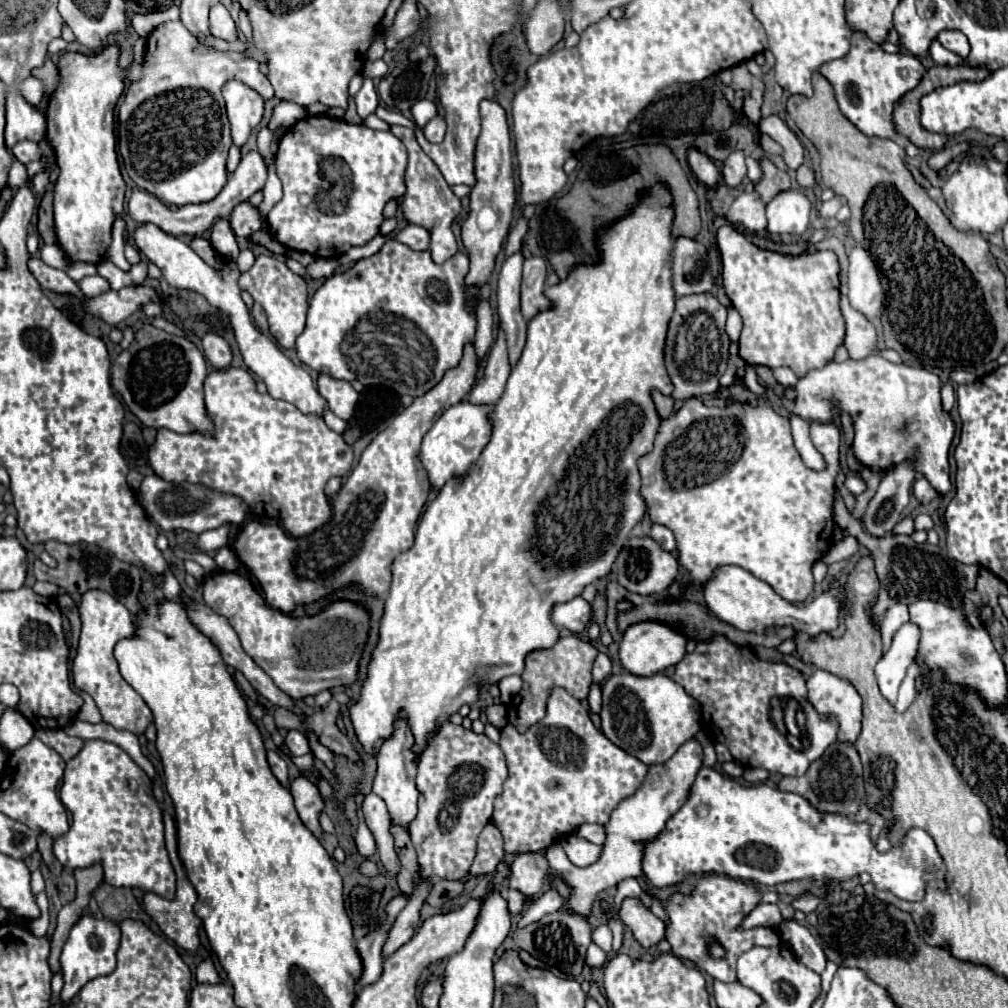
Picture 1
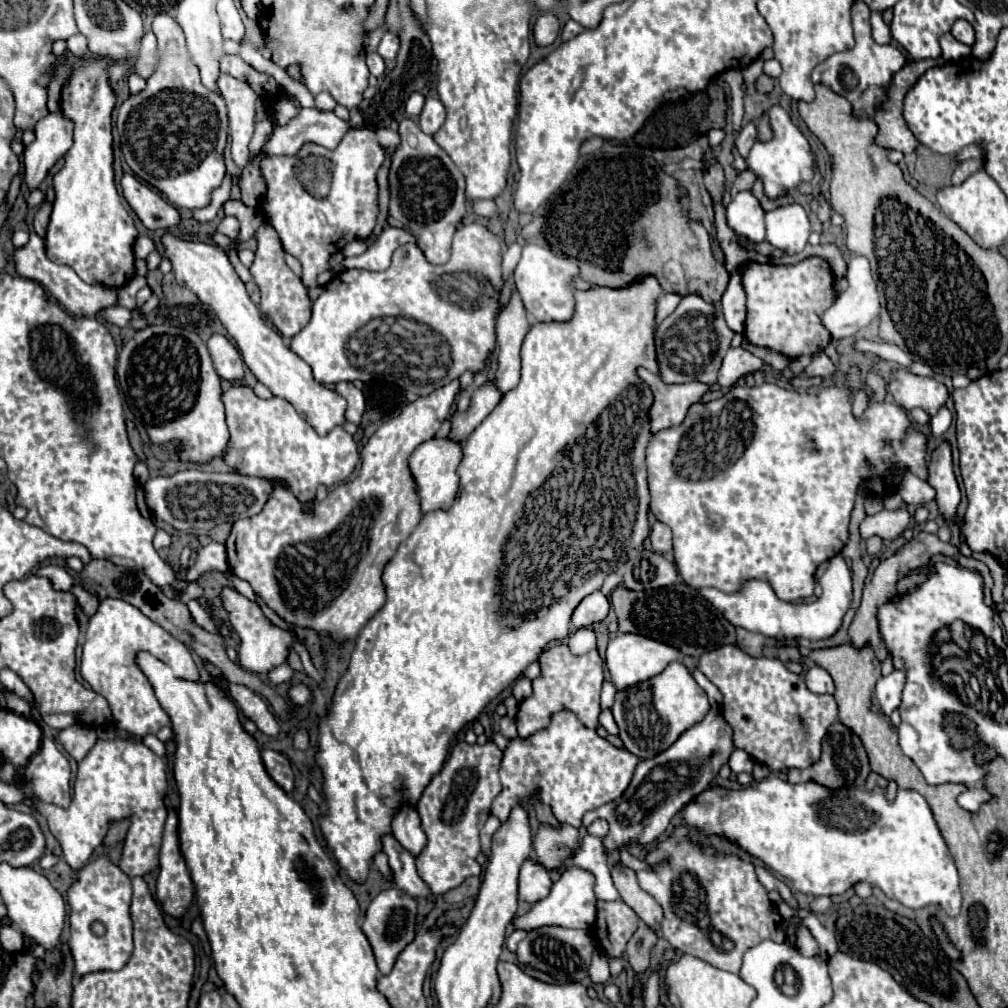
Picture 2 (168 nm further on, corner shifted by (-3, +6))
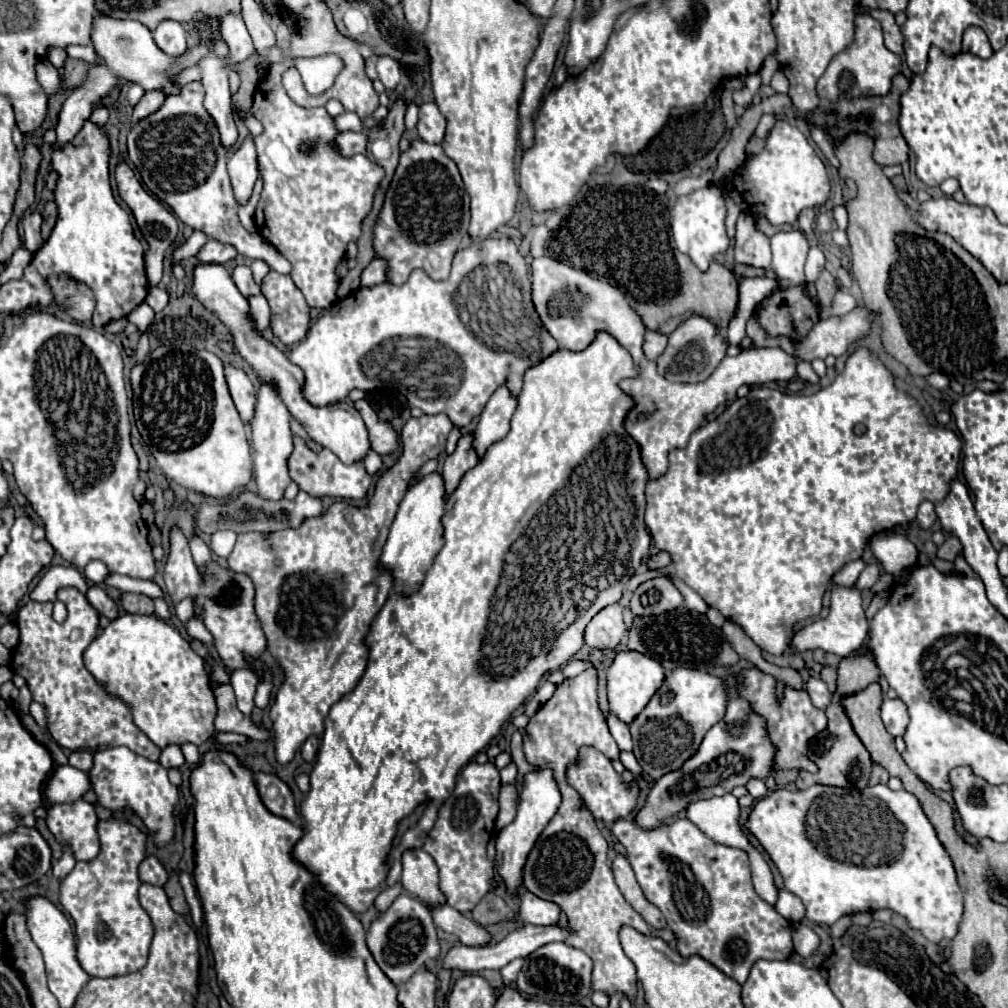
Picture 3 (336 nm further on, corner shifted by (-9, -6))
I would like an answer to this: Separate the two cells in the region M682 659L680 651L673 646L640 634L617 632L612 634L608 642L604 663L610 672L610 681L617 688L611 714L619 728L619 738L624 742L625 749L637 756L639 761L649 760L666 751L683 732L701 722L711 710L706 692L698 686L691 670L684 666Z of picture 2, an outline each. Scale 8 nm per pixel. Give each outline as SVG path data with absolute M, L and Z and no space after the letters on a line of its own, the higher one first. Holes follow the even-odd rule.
M617 632L612 634L610 642L608 642L604 663L608 668L608 672L610 672L610 681L619 691L636 686L636 684L643 683L646 680L651 680L653 676L663 672L670 663L682 659L680 651L673 648L673 646L668 646L668 644L663 644L663 642L652 640L652 638L640 634L621 634Z
M682 661L670 663L651 680L619 690L611 714L619 728L619 738L639 761L649 760L670 748L688 728L701 722L711 710L706 692L698 686L691 670Z

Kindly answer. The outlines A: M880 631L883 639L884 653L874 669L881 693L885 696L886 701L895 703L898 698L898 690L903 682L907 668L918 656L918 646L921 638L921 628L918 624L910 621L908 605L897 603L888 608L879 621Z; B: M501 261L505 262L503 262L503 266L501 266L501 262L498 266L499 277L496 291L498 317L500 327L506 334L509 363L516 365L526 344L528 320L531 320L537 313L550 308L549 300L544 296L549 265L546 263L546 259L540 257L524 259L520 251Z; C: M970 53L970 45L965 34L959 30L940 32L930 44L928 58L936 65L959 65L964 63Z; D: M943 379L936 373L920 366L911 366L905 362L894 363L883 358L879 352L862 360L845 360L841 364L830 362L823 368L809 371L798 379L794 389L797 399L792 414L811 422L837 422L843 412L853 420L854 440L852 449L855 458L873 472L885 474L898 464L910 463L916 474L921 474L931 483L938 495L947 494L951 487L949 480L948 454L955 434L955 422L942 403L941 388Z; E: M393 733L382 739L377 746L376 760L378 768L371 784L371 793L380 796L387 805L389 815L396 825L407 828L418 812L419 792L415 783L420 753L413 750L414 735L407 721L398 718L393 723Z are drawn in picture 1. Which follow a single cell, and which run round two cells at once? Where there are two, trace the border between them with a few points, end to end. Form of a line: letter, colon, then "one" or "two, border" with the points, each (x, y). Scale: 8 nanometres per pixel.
A: two, border (909, 621), (904, 623), (893, 634), (886, 651)
B: two, border (524, 259), (519, 286), (519, 310), (520, 314), (527, 321)
C: two, border (936, 41), (951, 51), (965, 60)
D: one
E: one

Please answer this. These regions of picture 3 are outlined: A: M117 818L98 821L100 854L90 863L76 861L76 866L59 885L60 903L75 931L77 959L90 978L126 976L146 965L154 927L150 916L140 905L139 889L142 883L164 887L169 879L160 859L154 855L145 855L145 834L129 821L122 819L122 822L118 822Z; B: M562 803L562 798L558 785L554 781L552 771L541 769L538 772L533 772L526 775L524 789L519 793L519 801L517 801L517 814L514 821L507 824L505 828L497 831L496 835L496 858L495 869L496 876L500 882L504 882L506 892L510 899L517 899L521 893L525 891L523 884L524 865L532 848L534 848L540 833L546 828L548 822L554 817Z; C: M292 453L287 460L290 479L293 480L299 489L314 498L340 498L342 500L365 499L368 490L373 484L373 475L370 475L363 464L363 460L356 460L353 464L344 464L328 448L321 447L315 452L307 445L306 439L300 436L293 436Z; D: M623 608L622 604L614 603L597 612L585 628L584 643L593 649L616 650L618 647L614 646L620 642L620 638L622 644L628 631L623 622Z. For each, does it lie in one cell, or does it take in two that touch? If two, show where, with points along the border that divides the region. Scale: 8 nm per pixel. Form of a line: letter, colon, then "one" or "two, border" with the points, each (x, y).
A: two, border (146, 856), (138, 864), (137, 868), (138, 878), (142, 882)
B: one
C: one
D: one

